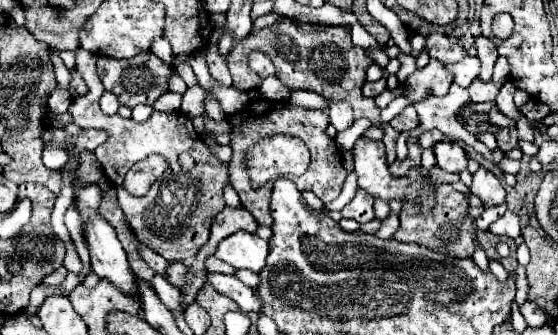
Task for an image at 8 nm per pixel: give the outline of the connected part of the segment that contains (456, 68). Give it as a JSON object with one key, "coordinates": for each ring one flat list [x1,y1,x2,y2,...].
{"coordinates":[[465,56,461,62,453,62,445,66,453,74,453,82,461,88,467,88,479,76,479,60,477,56]]}

